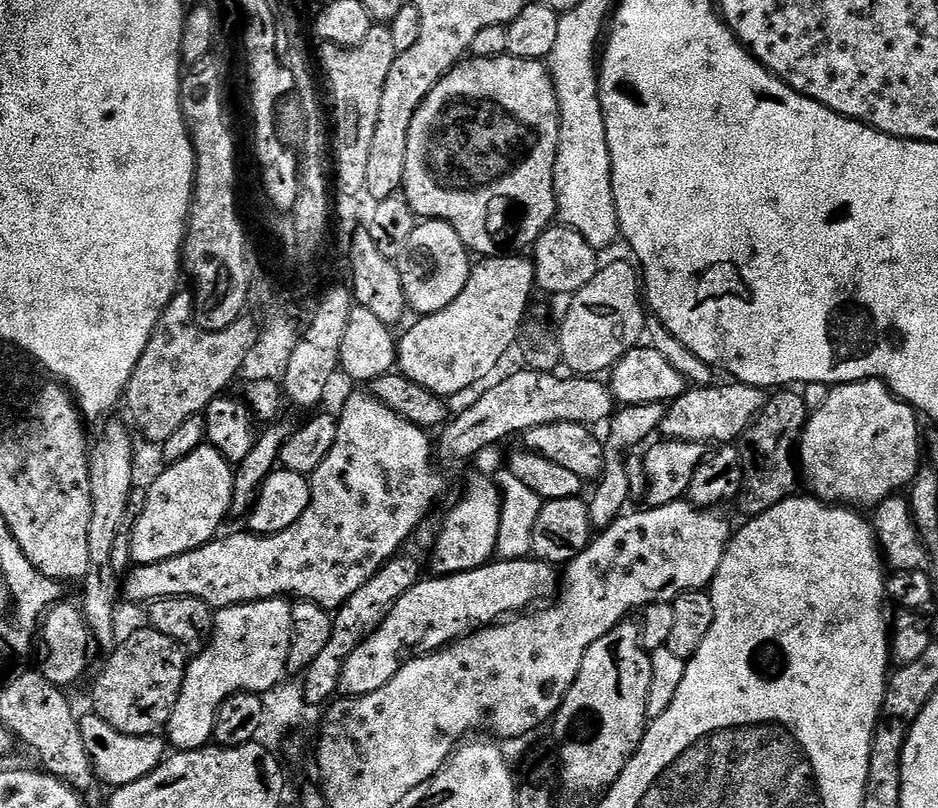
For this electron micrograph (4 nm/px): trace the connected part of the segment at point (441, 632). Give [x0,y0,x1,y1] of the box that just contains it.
[340,558,558,698]

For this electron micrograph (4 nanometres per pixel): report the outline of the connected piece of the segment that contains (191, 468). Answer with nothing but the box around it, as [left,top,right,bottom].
[132,448,233,565]

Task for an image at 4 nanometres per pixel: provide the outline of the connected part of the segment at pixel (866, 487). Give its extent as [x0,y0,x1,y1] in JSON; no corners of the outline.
[798,379,922,506]

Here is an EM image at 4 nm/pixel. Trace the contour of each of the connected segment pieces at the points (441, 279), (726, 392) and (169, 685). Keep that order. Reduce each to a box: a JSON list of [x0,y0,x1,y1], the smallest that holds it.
[[398,220,474,316],[658,382,766,446],[92,626,190,736]]

